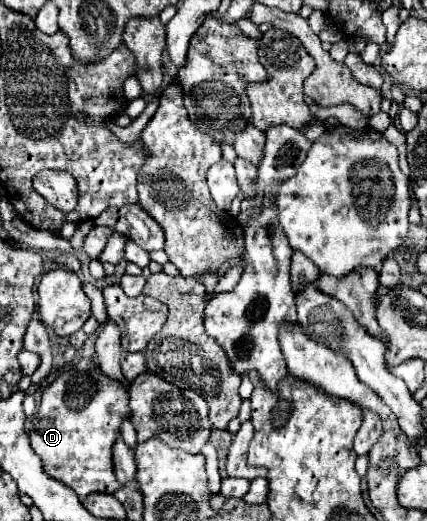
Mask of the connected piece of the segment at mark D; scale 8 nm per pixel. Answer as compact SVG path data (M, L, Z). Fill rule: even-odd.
M81 358L43 390L41 404L31 416L31 448L41 456L45 472L73 488L81 500L91 492L115 492L121 482L113 474L113 444L125 418L131 418L125 384L105 378L93 358Z

